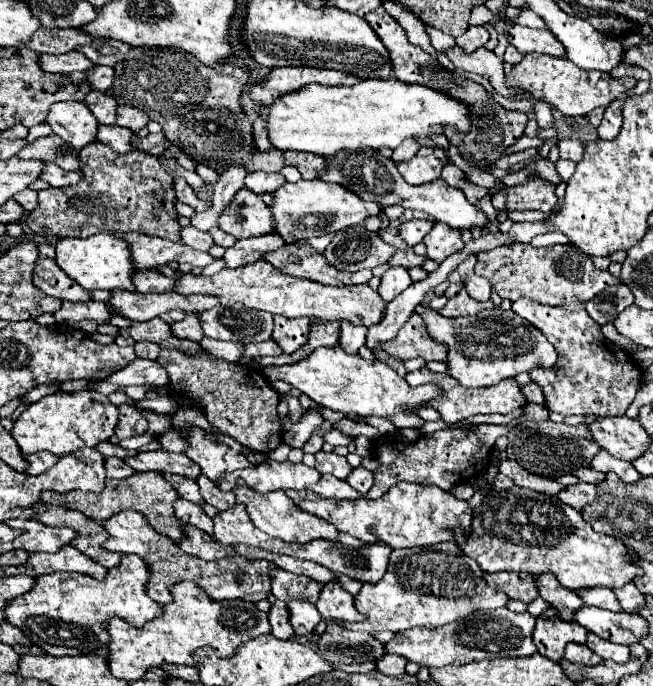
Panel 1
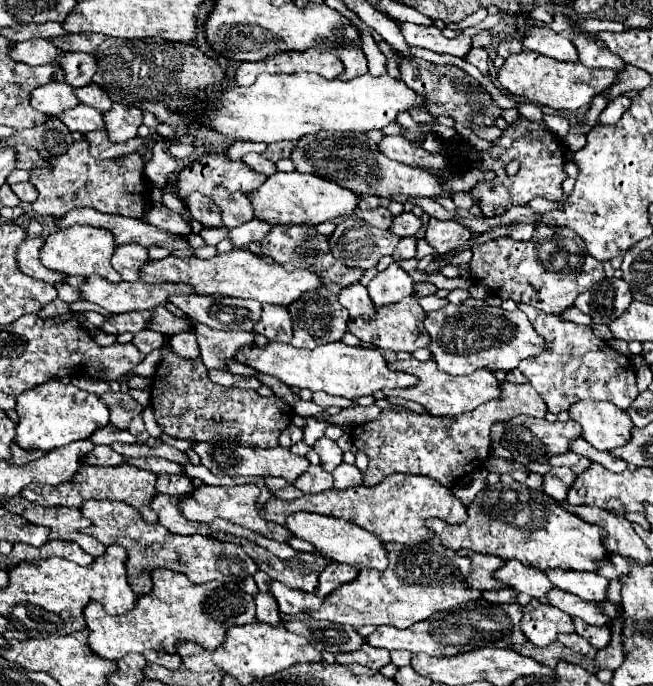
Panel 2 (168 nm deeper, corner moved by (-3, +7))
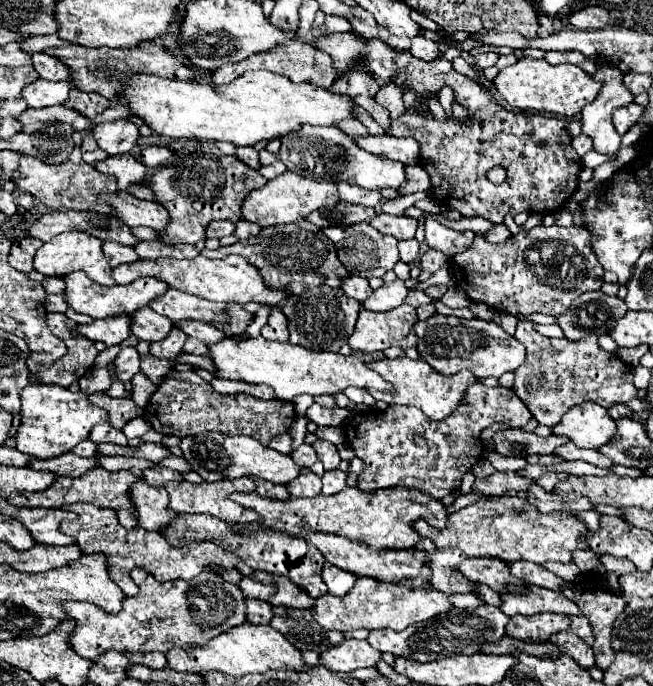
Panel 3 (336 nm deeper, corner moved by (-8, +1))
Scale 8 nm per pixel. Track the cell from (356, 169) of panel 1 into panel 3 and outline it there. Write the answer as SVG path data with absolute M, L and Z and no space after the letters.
M303 126L297 134L291 134L283 138L281 150L279 150L279 160L293 170L299 176L309 176L315 178L317 182L347 182L351 186L359 186L365 190L383 190L383 188L401 188L407 182L405 176L405 166L401 162L385 160L375 154L369 154L361 146L355 144L351 136L347 136L343 130L335 126Z

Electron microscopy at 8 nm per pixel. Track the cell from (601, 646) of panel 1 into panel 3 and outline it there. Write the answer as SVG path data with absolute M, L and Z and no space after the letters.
M571 616L571 630L583 642L587 642L587 646L591 646L591 642L595 642L593 640L593 630L591 630L591 624L587 622L587 618L583 618L583 616Z

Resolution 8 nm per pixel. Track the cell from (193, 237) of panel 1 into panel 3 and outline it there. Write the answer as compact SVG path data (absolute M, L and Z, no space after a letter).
M113 192L113 194L99 194L99 198L107 200L111 206L115 206L115 214L121 222L127 226L149 226L153 230L165 230L165 226L171 222L167 210L163 206L151 202L151 200L139 200L129 192Z

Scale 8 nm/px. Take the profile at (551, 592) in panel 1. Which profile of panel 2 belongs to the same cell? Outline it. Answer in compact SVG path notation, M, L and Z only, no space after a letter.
M506 560L504 566L494 572L494 578L514 592L524 592L540 602L546 602L546 592L552 586L542 570L526 566L518 560Z

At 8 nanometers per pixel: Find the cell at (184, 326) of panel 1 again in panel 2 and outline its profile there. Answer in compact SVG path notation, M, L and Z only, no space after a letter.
M156 306L154 312L152 312L150 322L146 324L146 328L154 330L154 332L160 332L160 334L166 334L166 336L174 336L178 332L192 330L192 324L184 318L172 316L164 306Z

